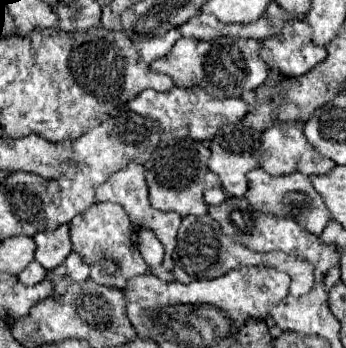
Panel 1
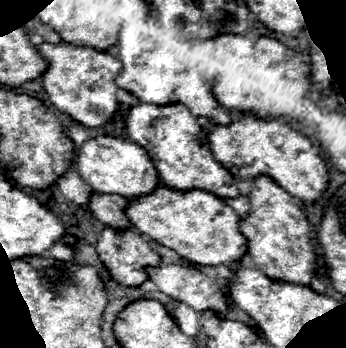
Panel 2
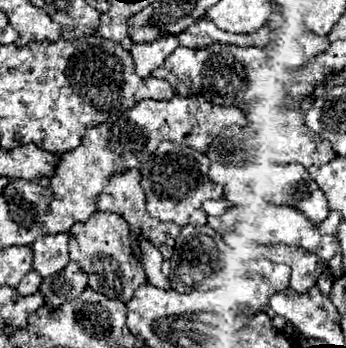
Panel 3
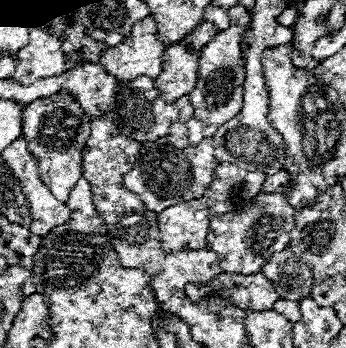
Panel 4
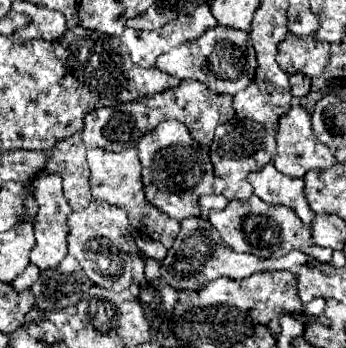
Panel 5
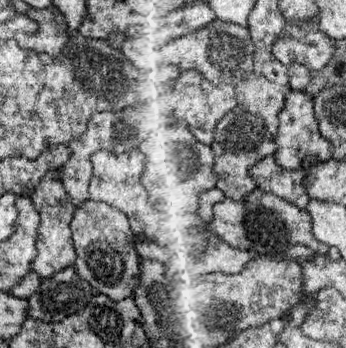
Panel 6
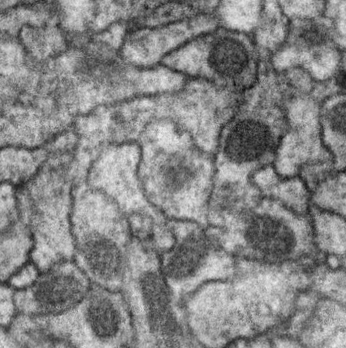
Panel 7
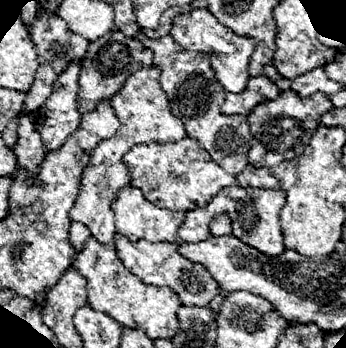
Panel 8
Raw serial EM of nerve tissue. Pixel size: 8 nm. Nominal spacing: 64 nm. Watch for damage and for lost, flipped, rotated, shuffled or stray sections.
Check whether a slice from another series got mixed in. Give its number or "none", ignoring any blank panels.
2

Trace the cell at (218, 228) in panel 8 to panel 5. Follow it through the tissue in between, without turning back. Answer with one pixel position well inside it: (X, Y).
(116, 178)

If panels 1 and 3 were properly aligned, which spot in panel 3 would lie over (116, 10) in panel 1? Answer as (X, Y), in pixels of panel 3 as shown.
(114, 19)

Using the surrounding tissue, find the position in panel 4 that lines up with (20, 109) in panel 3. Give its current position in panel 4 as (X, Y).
(112, 331)

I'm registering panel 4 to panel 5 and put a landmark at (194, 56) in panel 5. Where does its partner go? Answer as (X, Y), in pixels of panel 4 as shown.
(54, 163)

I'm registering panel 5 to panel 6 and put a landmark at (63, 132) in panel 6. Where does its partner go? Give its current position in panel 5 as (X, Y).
(62, 125)

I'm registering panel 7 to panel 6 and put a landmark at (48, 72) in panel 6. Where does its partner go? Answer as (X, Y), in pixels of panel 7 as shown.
(49, 62)

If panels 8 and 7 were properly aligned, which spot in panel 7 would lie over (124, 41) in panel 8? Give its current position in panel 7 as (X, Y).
(248, 54)

